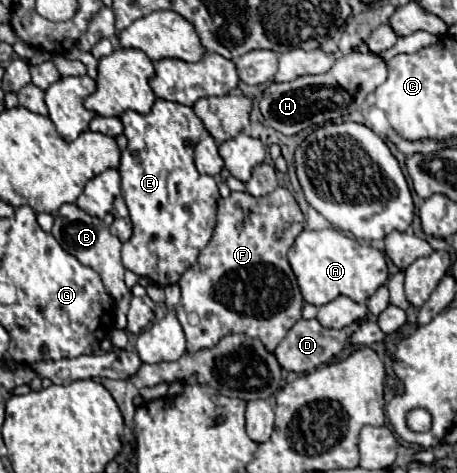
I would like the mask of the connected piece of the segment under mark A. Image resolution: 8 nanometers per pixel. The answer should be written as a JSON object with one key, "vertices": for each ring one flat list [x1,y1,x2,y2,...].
{"vertices":[[303,230,289,250,289,264,297,278,303,300,315,306,323,306,341,294,365,304,389,278,385,254,343,234,341,230]]}

